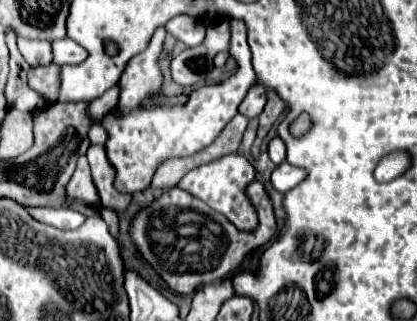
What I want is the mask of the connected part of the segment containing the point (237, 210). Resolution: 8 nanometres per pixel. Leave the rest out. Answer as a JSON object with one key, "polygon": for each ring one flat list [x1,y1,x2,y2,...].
{"polygon":[[225,155,209,165,201,165,193,171,189,171,179,187,193,193,195,197,199,197,201,201,205,201,211,209,223,213,225,217,229,217,229,221,233,221,233,225,241,231,251,231,257,227,257,215,255,209,251,205,251,201,245,197,245,187,255,179,255,169,253,165,243,157,243,155]]}

